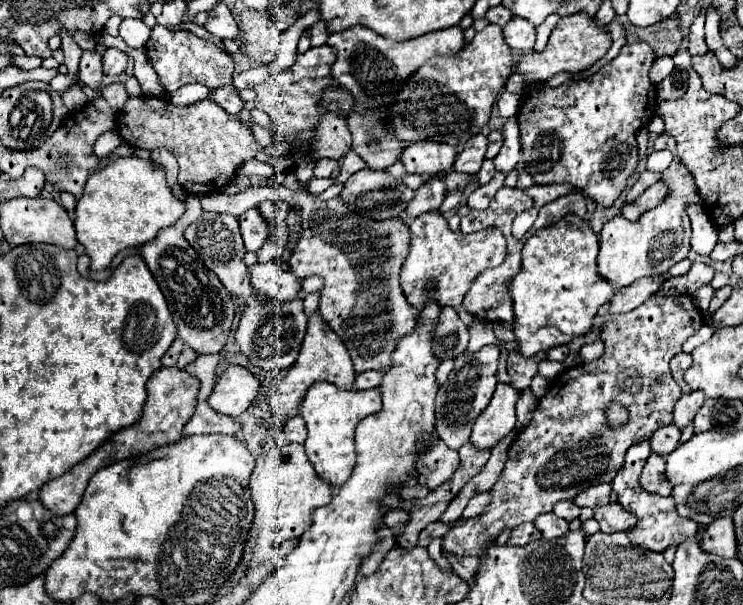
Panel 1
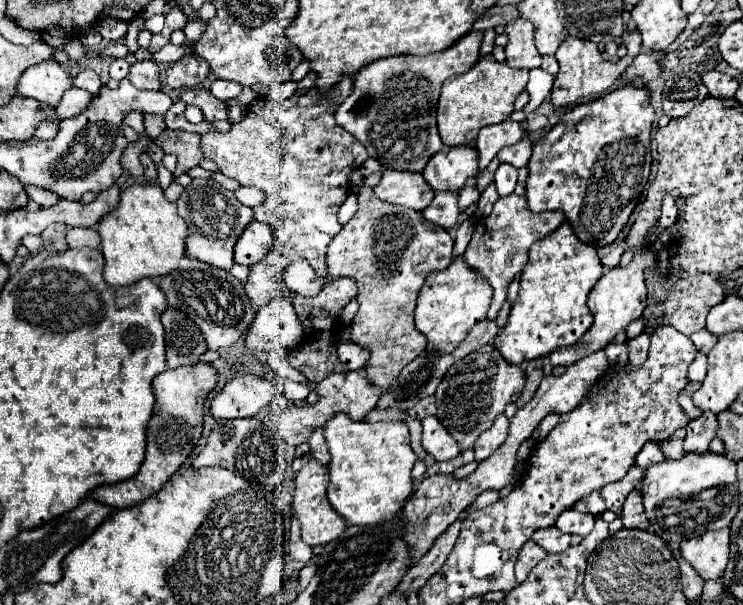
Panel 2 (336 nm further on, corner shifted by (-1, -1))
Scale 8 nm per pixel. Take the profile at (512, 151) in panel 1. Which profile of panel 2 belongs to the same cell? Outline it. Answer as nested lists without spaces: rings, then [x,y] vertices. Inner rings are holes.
[[[500,164],[498,166],[498,172],[496,172],[496,188],[498,188],[498,194],[500,196],[508,196],[514,192],[514,186],[516,186],[516,178],[518,178],[518,170],[510,164]]]

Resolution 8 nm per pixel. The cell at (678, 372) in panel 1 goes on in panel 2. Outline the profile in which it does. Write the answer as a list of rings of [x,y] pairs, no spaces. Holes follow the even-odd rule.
[[[688,382],[686,384],[686,388],[680,392],[680,396],[678,396],[678,404],[680,404],[680,408],[690,416],[690,418],[698,418],[702,412],[692,404],[692,394],[694,394],[694,390],[698,390],[700,388],[700,382]]]

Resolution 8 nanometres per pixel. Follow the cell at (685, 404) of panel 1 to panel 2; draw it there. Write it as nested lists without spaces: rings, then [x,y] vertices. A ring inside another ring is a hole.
[[[704,412],[698,420],[690,420],[686,426],[686,438],[684,438],[684,450],[686,452],[706,452],[708,444],[716,436],[718,420],[716,414]]]

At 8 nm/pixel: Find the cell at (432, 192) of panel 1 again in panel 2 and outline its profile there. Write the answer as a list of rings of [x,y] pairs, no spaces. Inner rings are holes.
[[[436,192],[434,200],[430,202],[428,208],[422,210],[422,216],[426,220],[430,220],[432,224],[436,226],[442,226],[442,228],[452,228],[458,220],[458,194],[456,192]]]

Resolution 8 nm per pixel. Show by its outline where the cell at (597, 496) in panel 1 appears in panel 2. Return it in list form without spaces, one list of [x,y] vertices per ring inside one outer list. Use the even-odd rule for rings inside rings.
[[[592,492],[590,496],[578,500],[578,504],[574,504],[574,510],[586,512],[592,516],[600,516],[606,510],[606,504],[604,504],[604,498],[600,496],[600,492]]]

